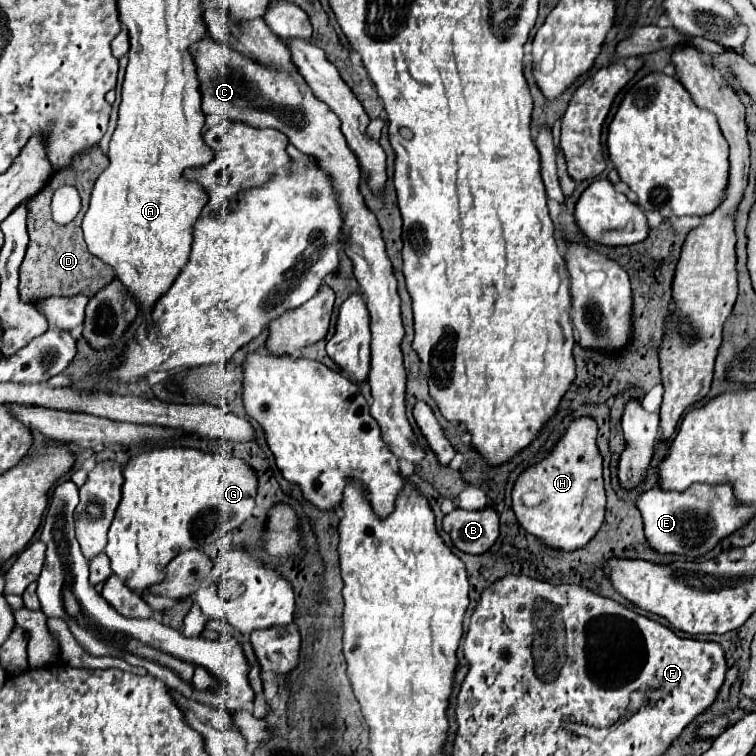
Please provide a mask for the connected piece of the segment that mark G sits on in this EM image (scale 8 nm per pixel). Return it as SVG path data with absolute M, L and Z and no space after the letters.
M153 448L147 452L139 452L129 458L123 466L123 496L117 506L113 524L109 528L109 540L105 546L105 554L111 560L111 568L117 576L133 588L133 592L145 596L145 590L161 582L165 564L173 560L179 552L199 548L205 544L217 542L227 532L239 528L255 508L257 496L257 472L253 466L233 454L217 454L193 448Z

